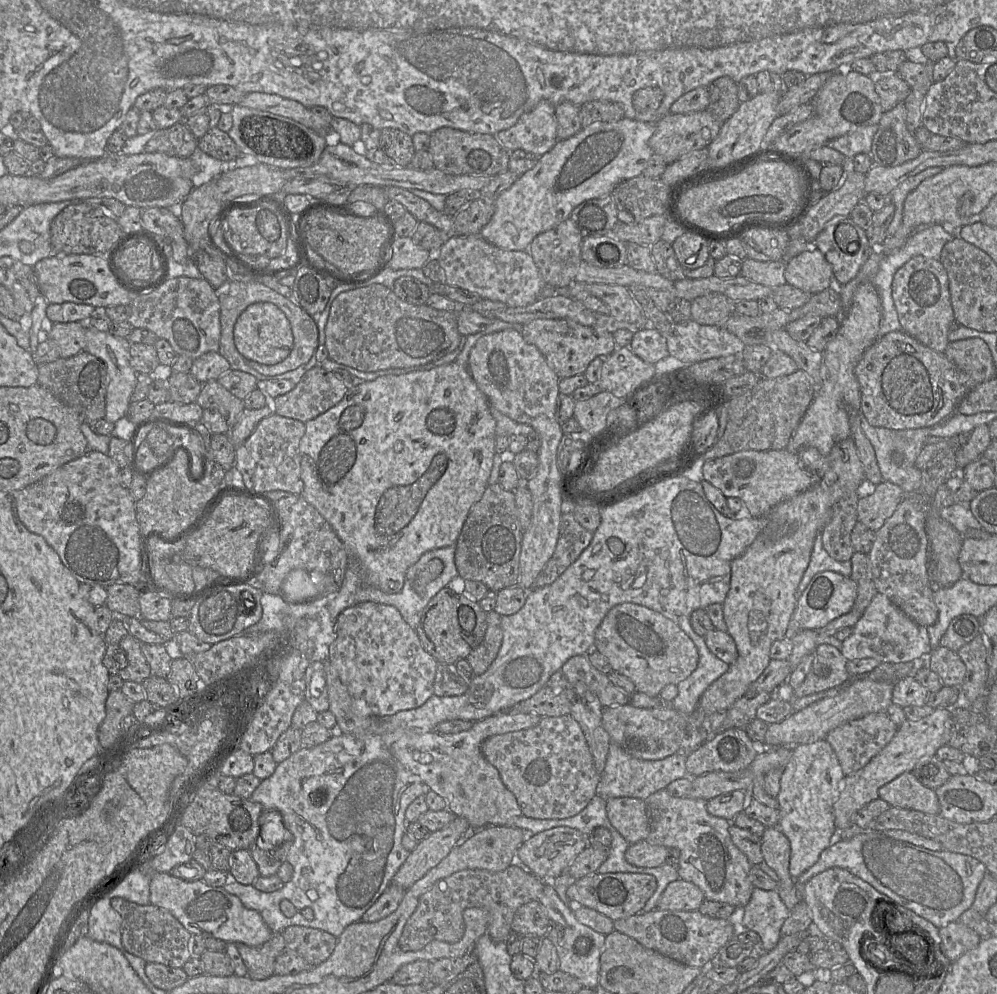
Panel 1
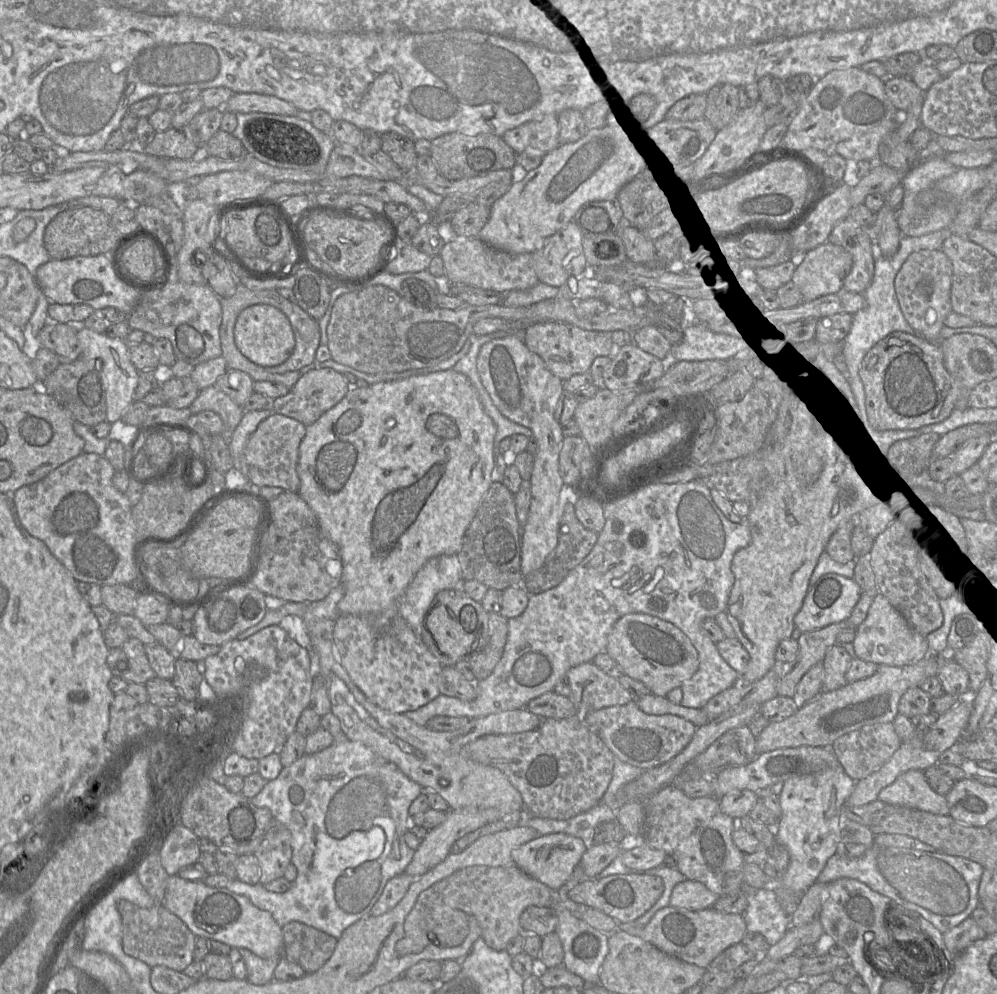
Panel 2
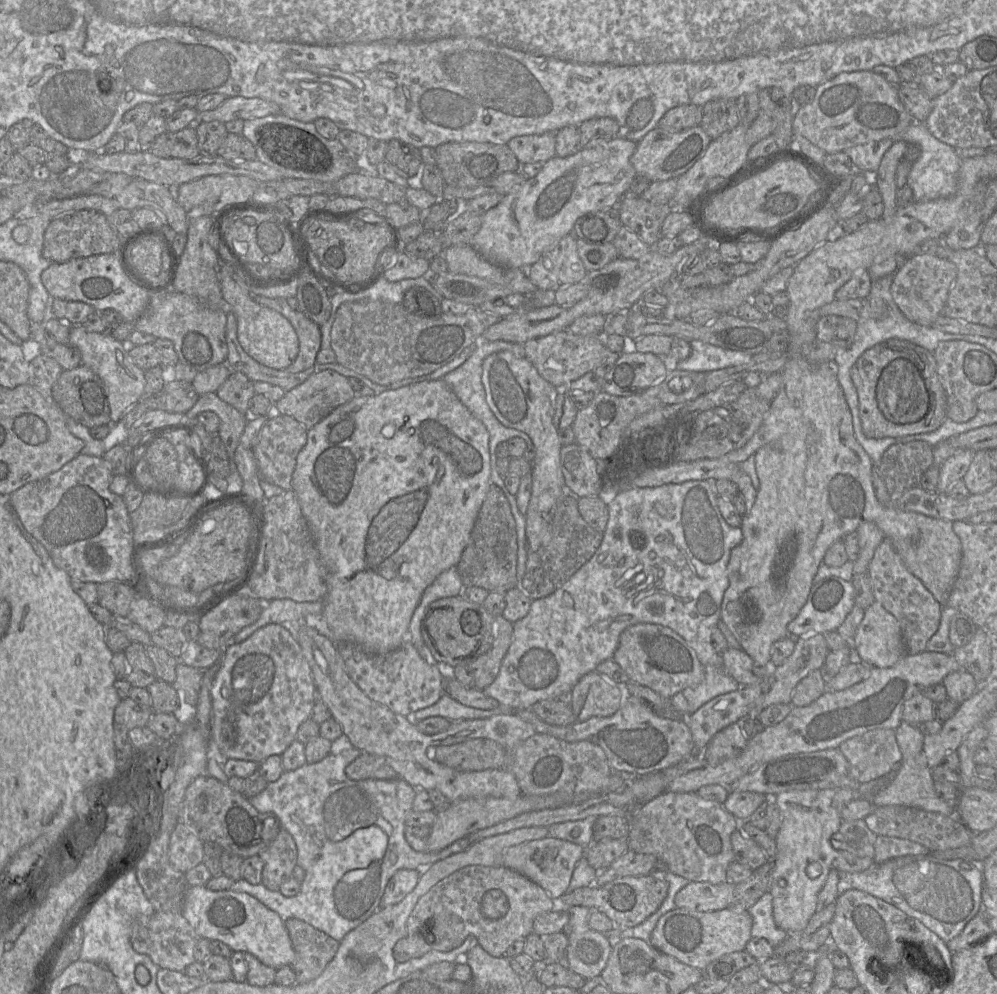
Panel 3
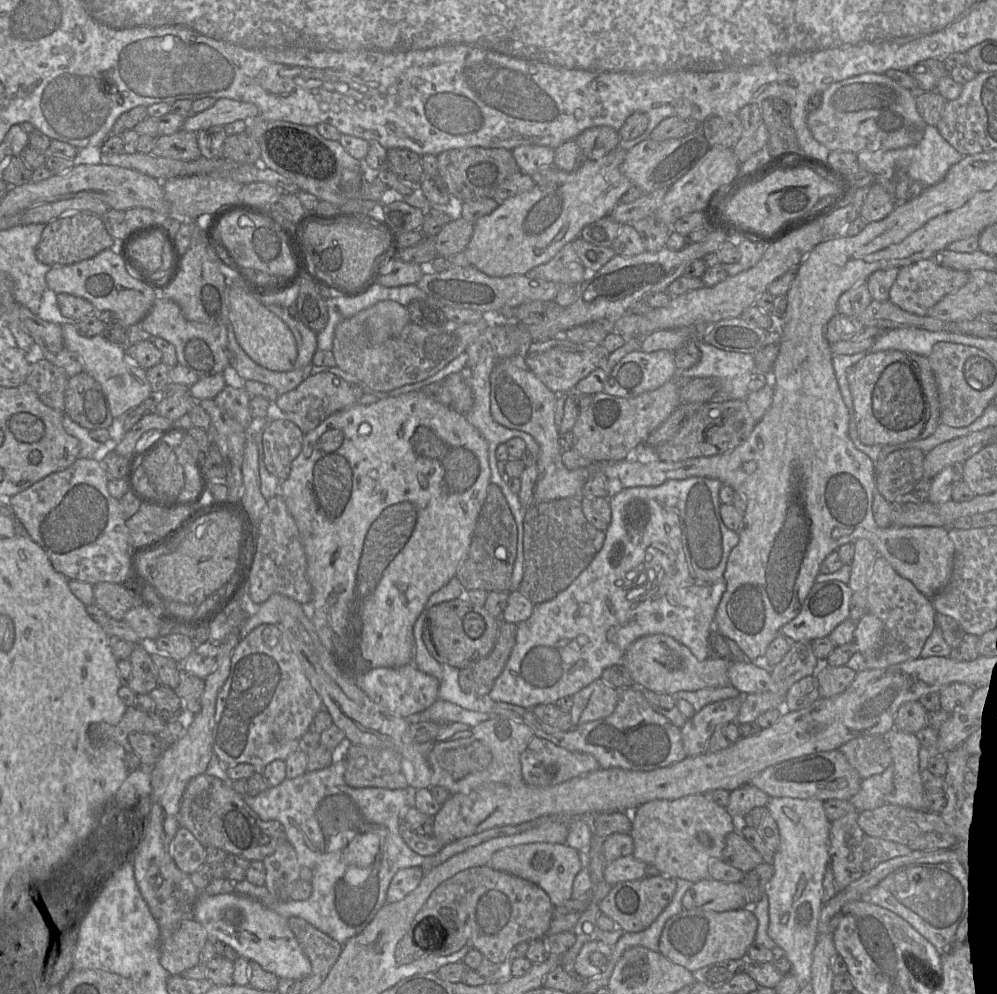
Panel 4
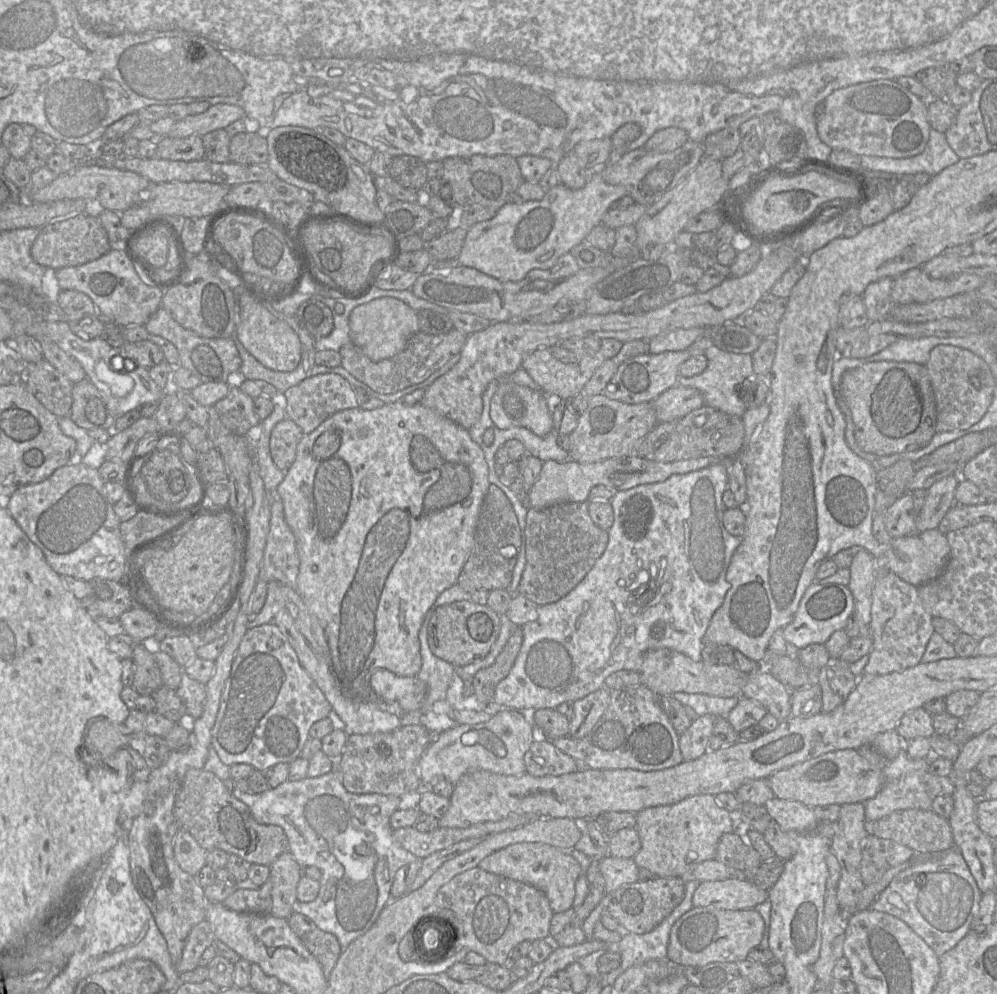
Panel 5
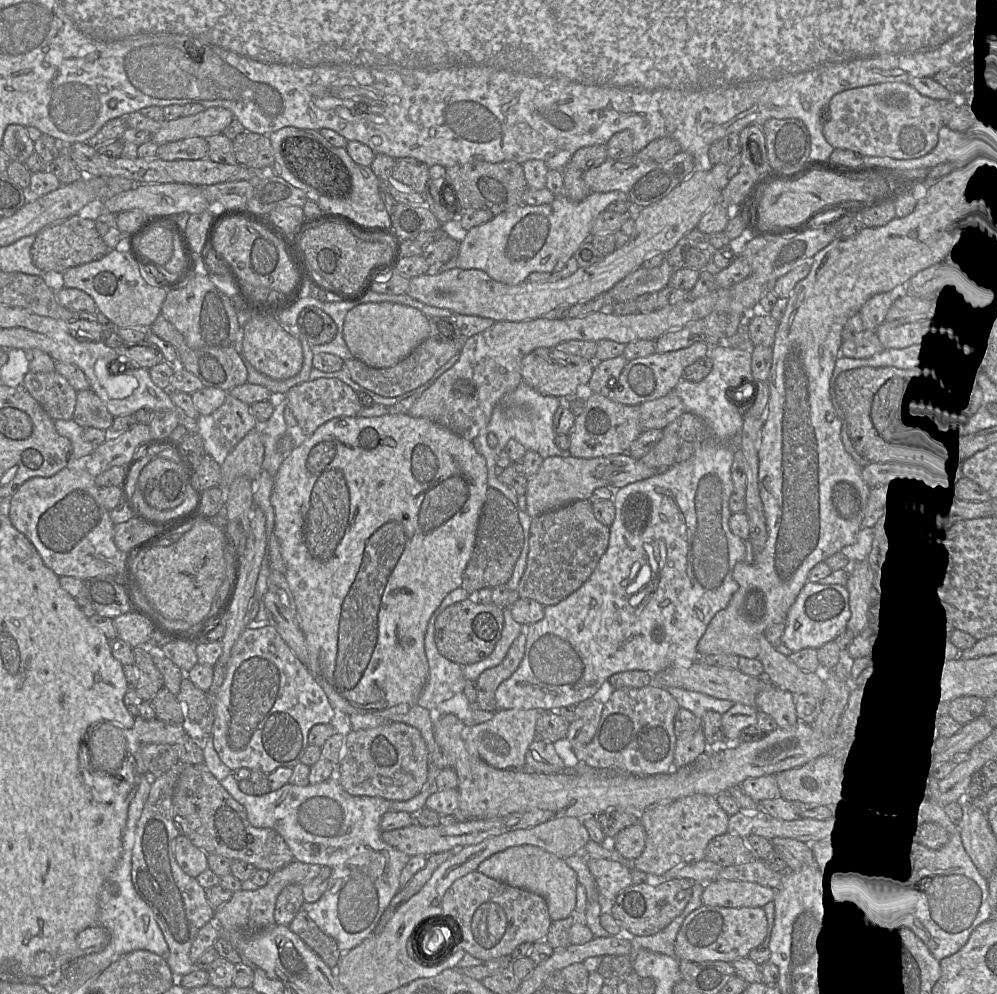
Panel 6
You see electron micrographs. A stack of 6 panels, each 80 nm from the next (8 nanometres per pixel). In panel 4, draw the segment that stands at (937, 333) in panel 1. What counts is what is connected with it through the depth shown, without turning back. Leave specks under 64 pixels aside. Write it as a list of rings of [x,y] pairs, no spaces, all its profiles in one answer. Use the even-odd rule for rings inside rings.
[[[933,258],[919,260],[900,267],[897,278],[890,289],[889,300],[904,311],[918,316],[926,316],[931,307],[946,295],[963,287],[968,279],[968,272],[942,266]]]

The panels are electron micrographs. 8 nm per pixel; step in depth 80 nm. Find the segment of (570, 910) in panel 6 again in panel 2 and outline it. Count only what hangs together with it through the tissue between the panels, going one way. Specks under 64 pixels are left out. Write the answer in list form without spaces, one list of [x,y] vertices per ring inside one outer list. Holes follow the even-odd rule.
[[[551,833],[539,835],[518,846],[511,856],[514,865],[556,892],[570,880],[586,850],[586,844],[579,837],[566,833]]]

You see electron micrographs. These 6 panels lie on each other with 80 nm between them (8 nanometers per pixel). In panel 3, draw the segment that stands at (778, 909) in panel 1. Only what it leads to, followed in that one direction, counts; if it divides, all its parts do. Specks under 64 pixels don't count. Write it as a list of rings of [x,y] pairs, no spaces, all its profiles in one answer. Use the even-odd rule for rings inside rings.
[[[767,891],[748,909],[752,917],[751,935],[766,939],[775,949],[786,939],[787,932],[779,928],[773,917],[773,897]]]

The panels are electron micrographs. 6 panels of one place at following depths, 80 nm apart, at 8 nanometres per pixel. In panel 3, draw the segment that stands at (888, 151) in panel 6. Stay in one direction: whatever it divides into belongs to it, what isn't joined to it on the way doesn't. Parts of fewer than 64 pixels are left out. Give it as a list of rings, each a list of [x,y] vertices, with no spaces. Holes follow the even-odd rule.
[[[872,70],[842,72],[816,87],[814,99],[802,106],[794,105],[793,134],[800,134],[827,154],[879,142],[884,139],[901,140],[901,134],[912,124],[913,117],[907,112],[898,95],[898,87]]]

